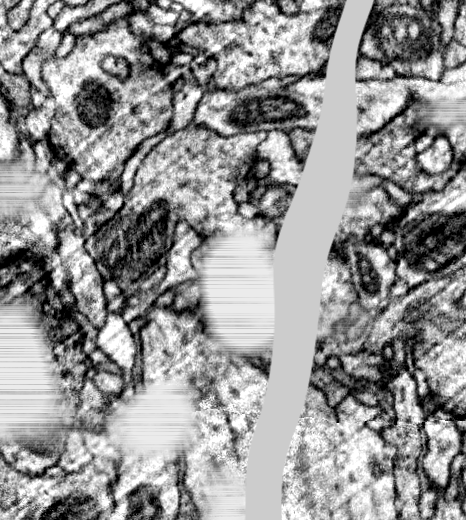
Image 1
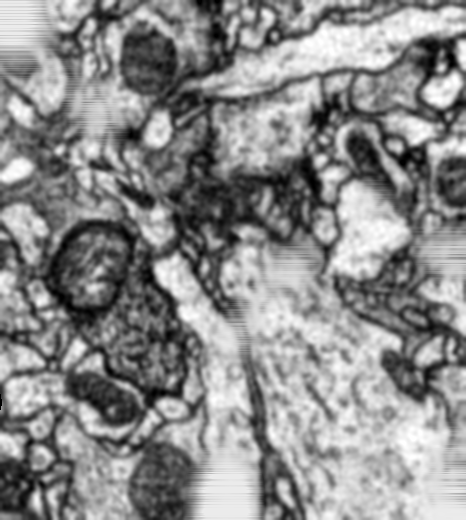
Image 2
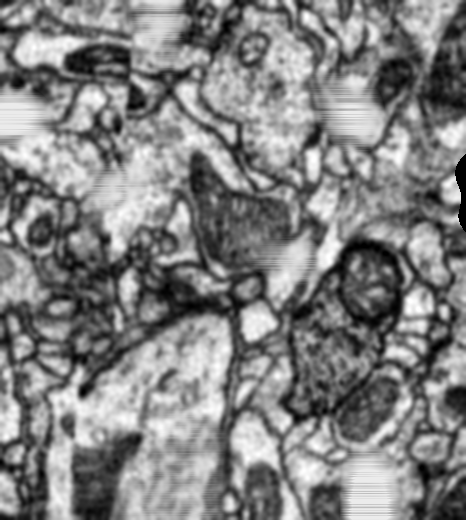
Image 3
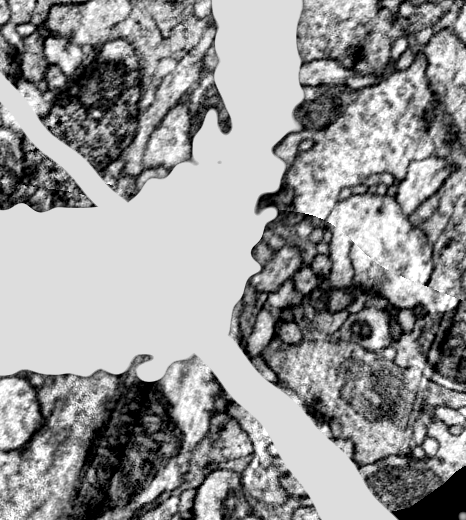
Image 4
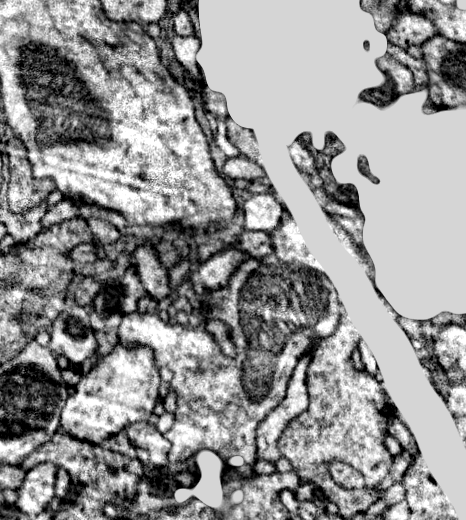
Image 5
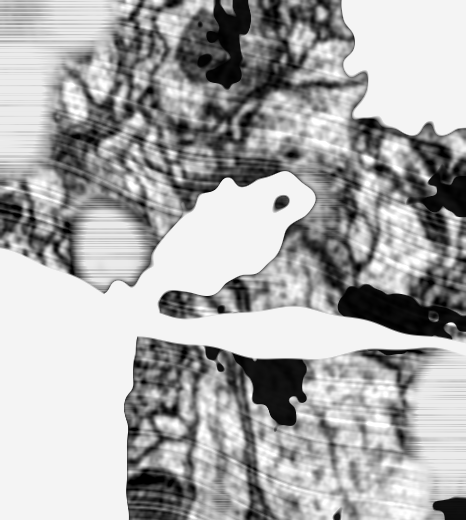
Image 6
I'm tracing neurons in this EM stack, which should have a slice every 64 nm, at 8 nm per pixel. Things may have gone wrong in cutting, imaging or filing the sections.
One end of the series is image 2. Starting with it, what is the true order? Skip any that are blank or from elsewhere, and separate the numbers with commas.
2, 6, 1, 3, 5, 4

